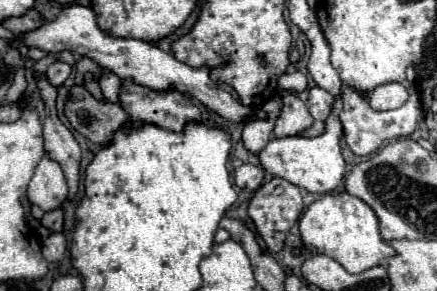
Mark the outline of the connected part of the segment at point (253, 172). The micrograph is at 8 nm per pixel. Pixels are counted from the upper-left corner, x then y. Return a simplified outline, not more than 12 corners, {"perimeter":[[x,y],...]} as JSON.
{"perimeter":[[255,165],[235,169],[239,189],[257,191],[263,183],[263,171]]}

